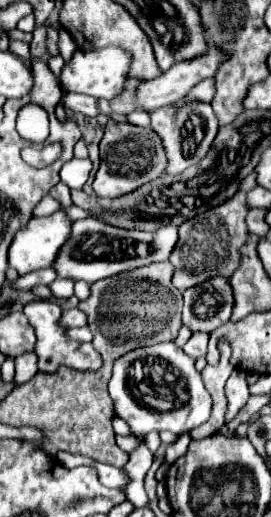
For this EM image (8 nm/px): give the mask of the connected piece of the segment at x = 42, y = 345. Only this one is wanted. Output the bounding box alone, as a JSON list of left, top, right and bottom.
[24,299,102,373]

